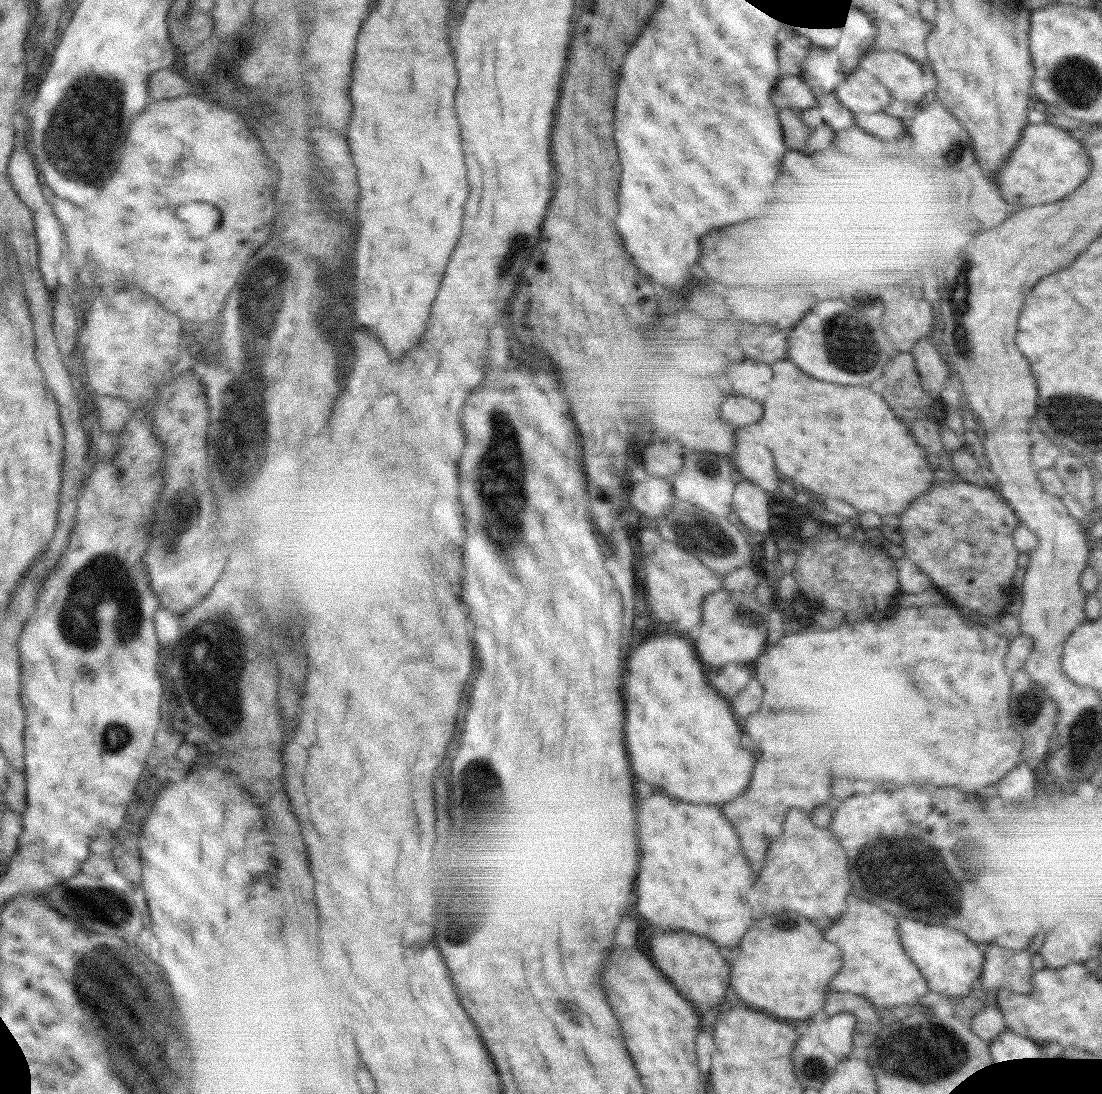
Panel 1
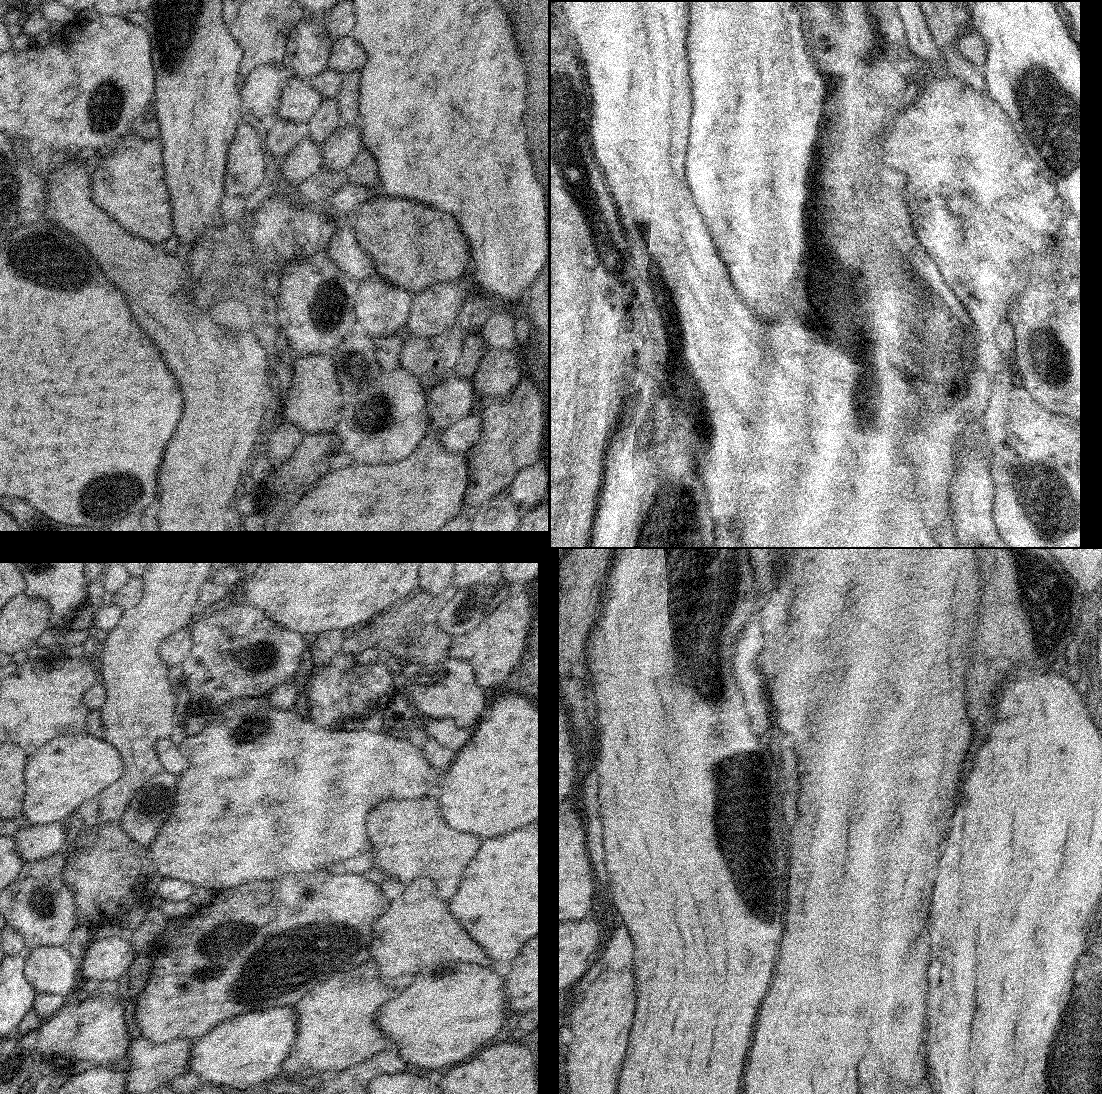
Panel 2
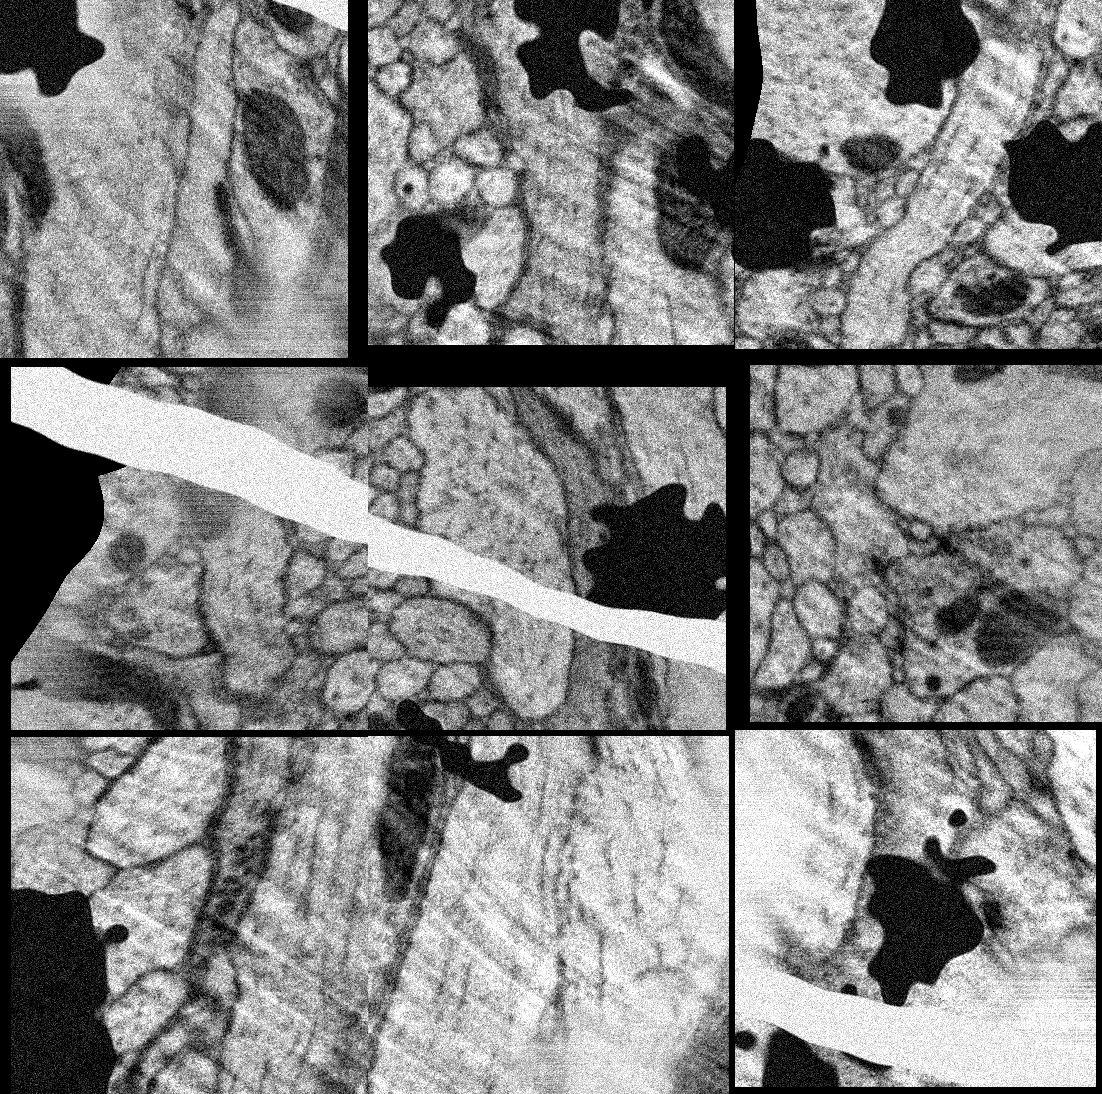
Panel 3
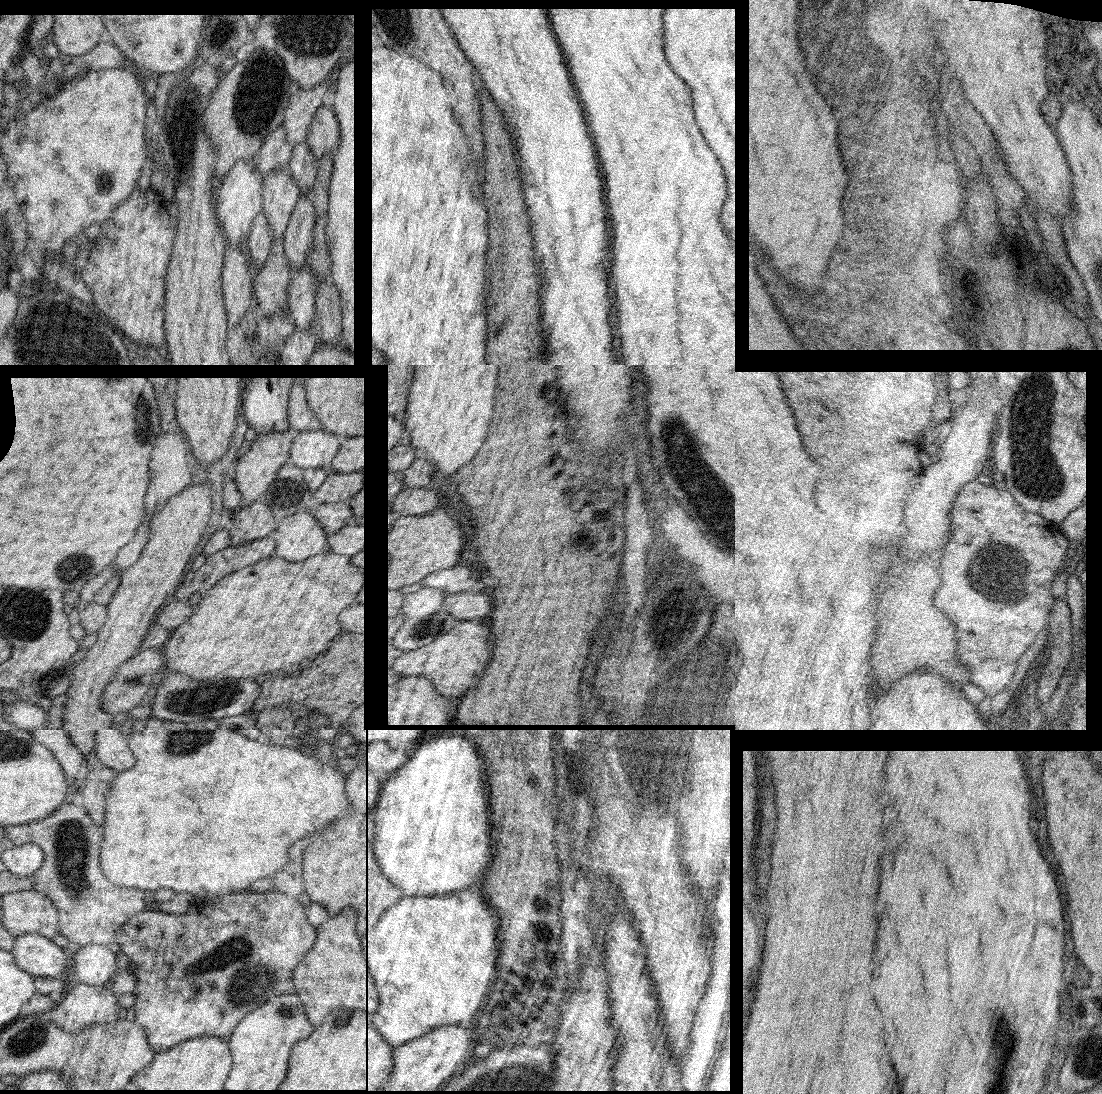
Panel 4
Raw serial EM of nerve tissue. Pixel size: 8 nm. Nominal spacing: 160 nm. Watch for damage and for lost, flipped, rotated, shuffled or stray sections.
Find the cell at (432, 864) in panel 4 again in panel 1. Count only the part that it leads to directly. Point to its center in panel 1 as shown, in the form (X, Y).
(675, 730)

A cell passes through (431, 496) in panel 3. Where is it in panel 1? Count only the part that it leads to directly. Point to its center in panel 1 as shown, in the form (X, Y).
(697, 140)

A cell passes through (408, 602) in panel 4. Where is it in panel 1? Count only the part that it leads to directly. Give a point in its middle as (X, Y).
(706, 480)

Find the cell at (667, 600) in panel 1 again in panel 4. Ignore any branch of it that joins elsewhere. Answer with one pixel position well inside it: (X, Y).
(450, 661)

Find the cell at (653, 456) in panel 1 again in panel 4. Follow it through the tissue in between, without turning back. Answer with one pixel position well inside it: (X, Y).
(451, 581)

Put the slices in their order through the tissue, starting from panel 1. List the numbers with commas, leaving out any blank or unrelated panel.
1, 2, 3, 4

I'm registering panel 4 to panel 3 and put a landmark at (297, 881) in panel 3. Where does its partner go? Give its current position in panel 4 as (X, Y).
(590, 963)

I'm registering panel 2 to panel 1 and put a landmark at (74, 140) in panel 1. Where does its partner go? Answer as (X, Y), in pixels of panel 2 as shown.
(1058, 110)

